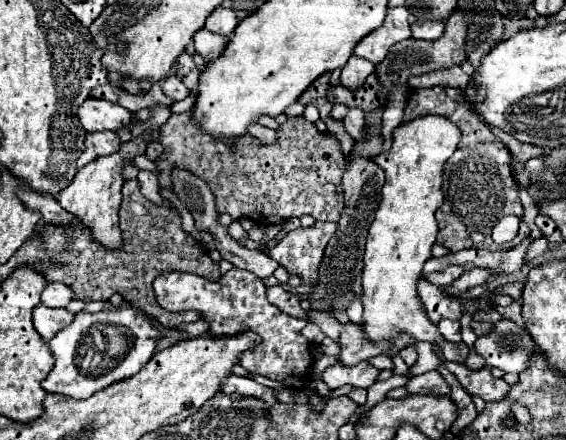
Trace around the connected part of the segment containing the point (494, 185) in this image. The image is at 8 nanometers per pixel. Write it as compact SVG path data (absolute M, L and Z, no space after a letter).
M433 86L427 90L413 90L407 98L407 108L403 120L411 120L421 114L441 114L447 116L451 122L455 122L463 134L455 154L451 160L445 162L445 174L443 174L443 194L445 200L441 208L437 210L435 218L439 224L437 242L449 248L451 252L459 252L463 248L475 248L475 244L469 240L469 234L473 230L479 230L485 234L485 242L477 248L483 250L509 250L511 246L519 244L523 238L529 236L529 226L521 222L519 234L509 240L507 244L495 244L491 240L491 228L501 216L515 214L523 216L523 206L517 196L515 184L513 184L513 172L509 166L509 150L505 144L489 132L489 128L475 116L469 108L453 102L443 86Z

